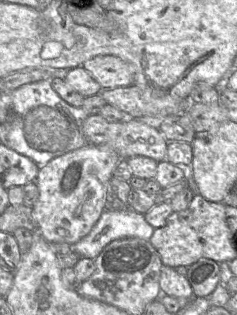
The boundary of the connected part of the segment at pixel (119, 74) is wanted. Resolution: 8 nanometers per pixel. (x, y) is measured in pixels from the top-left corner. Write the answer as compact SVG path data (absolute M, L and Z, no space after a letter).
M99 55L81 65L103 89L126 87L134 83L133 66L114 55Z

